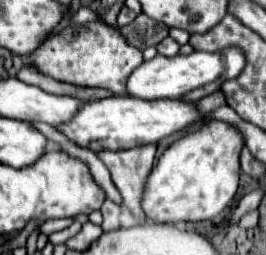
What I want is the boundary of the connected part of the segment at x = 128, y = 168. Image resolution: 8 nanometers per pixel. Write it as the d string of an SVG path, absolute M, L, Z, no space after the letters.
M142 145L126 151L98 151L96 155L108 167L112 181L122 195L124 205L136 217L144 219L140 201L142 201L142 189L144 189L146 177L154 165L156 145Z

